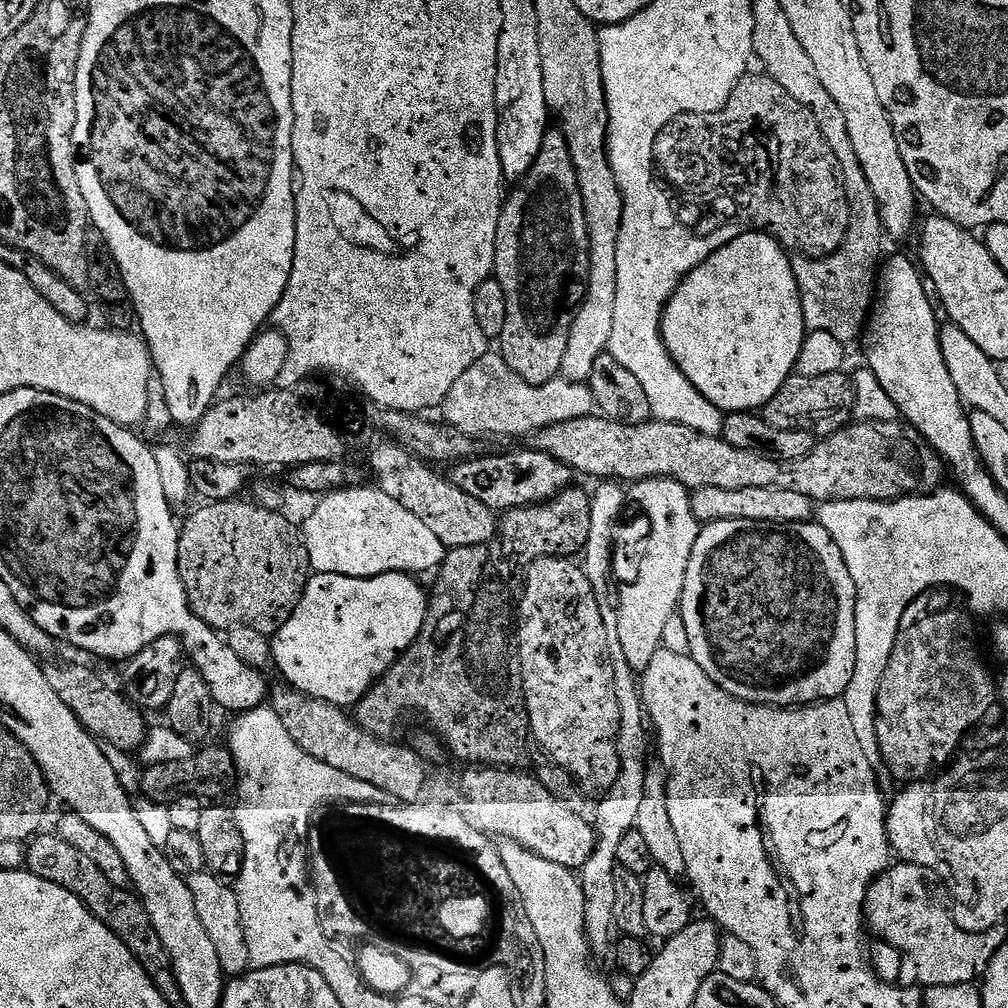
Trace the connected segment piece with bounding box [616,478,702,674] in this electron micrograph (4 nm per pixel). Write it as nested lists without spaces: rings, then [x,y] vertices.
[[[650,478],[638,480],[631,485],[630,498],[641,501],[648,513],[651,513],[655,535],[652,536],[651,549],[648,551],[643,569],[639,571],[638,580],[633,585],[621,587],[618,592],[616,613],[618,614],[618,642],[622,642],[622,654],[626,654],[626,662],[637,674],[642,674],[646,666],[654,658],[654,654],[662,648],[662,630],[666,630],[666,622],[671,616],[677,615],[682,586],[686,586],[686,570],[690,562],[690,554],[694,554],[694,542],[698,542],[701,525],[694,518],[692,497],[689,489],[683,488],[678,482],[666,478]]]

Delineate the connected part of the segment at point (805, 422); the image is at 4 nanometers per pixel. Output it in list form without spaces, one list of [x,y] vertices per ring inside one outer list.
[[[844,372],[822,374],[822,378],[802,378],[795,374],[782,382],[782,390],[764,405],[762,415],[770,426],[778,430],[806,430],[811,436],[823,438],[832,436],[839,428],[853,423],[856,410],[856,386],[847,380]]]

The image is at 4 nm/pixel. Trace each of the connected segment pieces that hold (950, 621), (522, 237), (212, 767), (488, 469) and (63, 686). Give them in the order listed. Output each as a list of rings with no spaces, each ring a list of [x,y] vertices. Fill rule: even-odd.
[[[936,612],[933,616],[924,616],[912,625],[909,623],[901,627],[894,642],[894,650],[890,654],[886,674],[882,674],[876,699],[876,733],[880,759],[883,767],[890,770],[893,781],[919,782],[929,774],[943,769],[957,755],[964,735],[975,724],[982,723],[992,703],[997,703],[998,684],[995,679],[992,681],[992,672],[976,645],[973,617],[968,616],[960,612]]]
[[[549,130],[542,142],[542,150],[538,150],[538,158],[534,158],[534,166],[515,185],[516,188],[507,193],[504,205],[498,218],[498,230],[496,231],[496,266],[494,278],[502,286],[506,294],[506,326],[502,330],[498,341],[498,354],[526,382],[534,386],[542,386],[546,382],[557,379],[560,376],[562,357],[566,354],[566,342],[570,342],[570,330],[574,326],[574,320],[580,307],[584,305],[584,299],[588,293],[588,279],[590,278],[590,233],[586,226],[586,210],[582,206],[582,194],[578,190],[578,176],[572,165],[570,150],[566,146],[566,138],[559,130]]]
[[[227,747],[204,748],[193,751],[190,758],[171,760],[149,764],[143,769],[140,776],[140,788],[143,799],[152,800],[154,803],[169,805],[178,798],[197,796],[205,802],[216,802],[228,791],[230,793],[237,787],[236,763],[231,751]]]
[[[525,446],[521,452],[504,452],[501,456],[480,454],[461,460],[451,465],[450,479],[458,490],[470,494],[470,498],[478,498],[491,512],[503,514],[511,508],[529,508],[531,504],[552,500],[562,490],[573,487],[574,473],[556,458]]]
[[[60,660],[43,661],[41,668],[54,694],[70,706],[80,725],[91,736],[99,738],[105,745],[113,744],[120,752],[135,753],[144,747],[144,740],[150,731],[149,725],[144,725],[145,713],[117,689],[116,693],[114,689],[107,688],[103,678],[92,669],[82,664],[63,664]]]

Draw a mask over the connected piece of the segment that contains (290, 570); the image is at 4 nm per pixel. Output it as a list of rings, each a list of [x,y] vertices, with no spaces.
[[[213,501],[205,503],[202,505],[204,507],[194,511],[185,523],[184,521],[181,523],[178,548],[179,577],[182,578],[188,604],[193,614],[199,620],[206,622],[207,625],[220,632],[227,631],[234,625],[244,625],[270,638],[289,621],[290,615],[297,608],[298,602],[301,601],[302,594],[305,592],[305,586],[308,585],[308,581],[311,579],[312,571],[309,562],[309,551],[306,550],[301,527],[282,515],[281,511],[264,508],[259,503],[253,501],[250,501],[251,503],[242,501]]]

